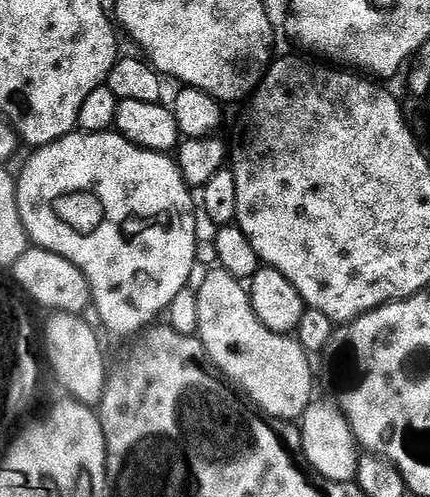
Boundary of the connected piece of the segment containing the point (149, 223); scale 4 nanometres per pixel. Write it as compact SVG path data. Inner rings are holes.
M73 131L49 145L39 146L36 153L18 173L16 198L18 215L22 219L28 240L33 246L53 252L56 256L68 260L85 276L91 293L91 304L96 305L100 321L116 337L128 337L139 334L157 320L156 316L183 291L192 277L192 268L196 265L196 217L192 214L193 190L185 183L177 162L167 153L155 153L149 149L139 149L125 137L115 131L107 133L85 133Z

